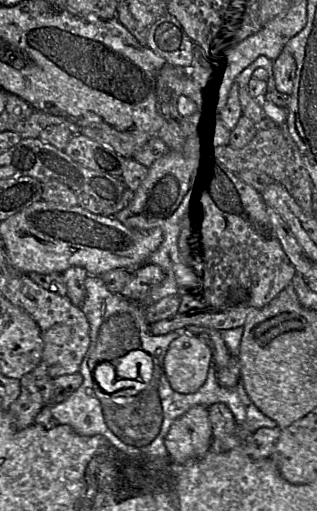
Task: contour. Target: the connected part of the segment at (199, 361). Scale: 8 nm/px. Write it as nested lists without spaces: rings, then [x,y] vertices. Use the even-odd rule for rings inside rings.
[[[184,331],[170,343],[162,369],[174,391],[191,394],[206,382],[212,360],[211,349],[198,336]]]

